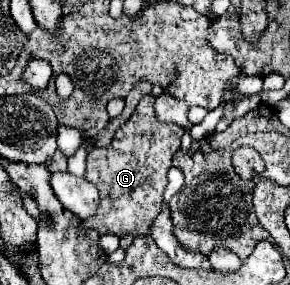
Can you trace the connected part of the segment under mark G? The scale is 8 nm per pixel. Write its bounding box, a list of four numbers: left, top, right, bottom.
[84,95,186,237]

